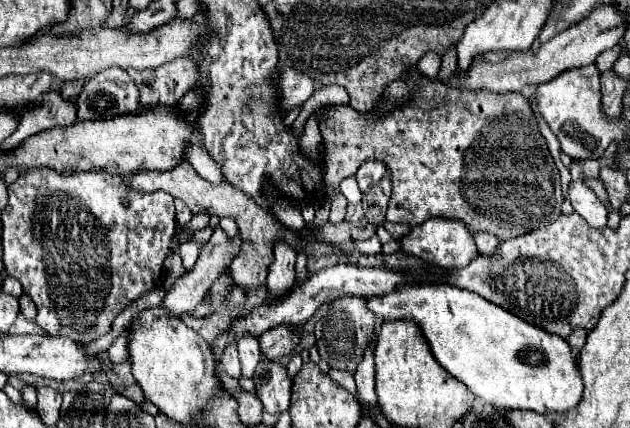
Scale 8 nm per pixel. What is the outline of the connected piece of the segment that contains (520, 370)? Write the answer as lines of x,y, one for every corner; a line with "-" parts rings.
399,285
395,291
367,299
367,309
383,323
411,319
425,335
429,349
439,365
461,381
475,397
491,403
497,409
531,409
531,411
567,411
573,409
583,391
583,383
575,365
575,355
565,339
551,335
539,327
517,319
503,307
475,295
473,291
453,285

